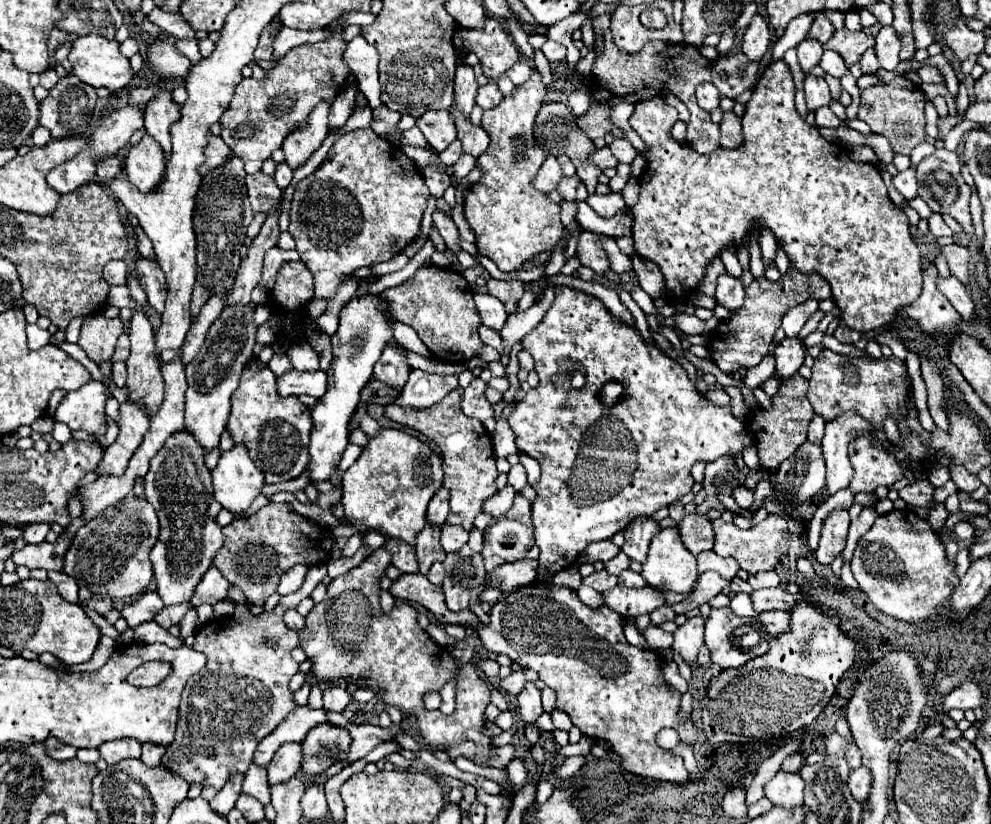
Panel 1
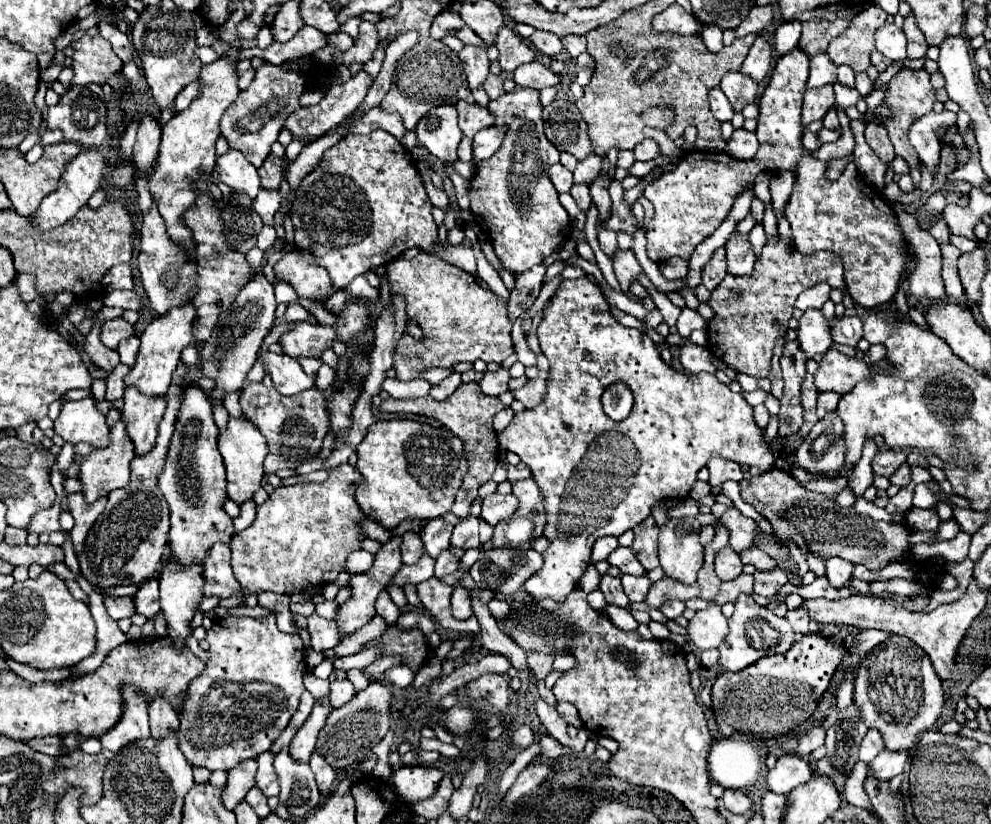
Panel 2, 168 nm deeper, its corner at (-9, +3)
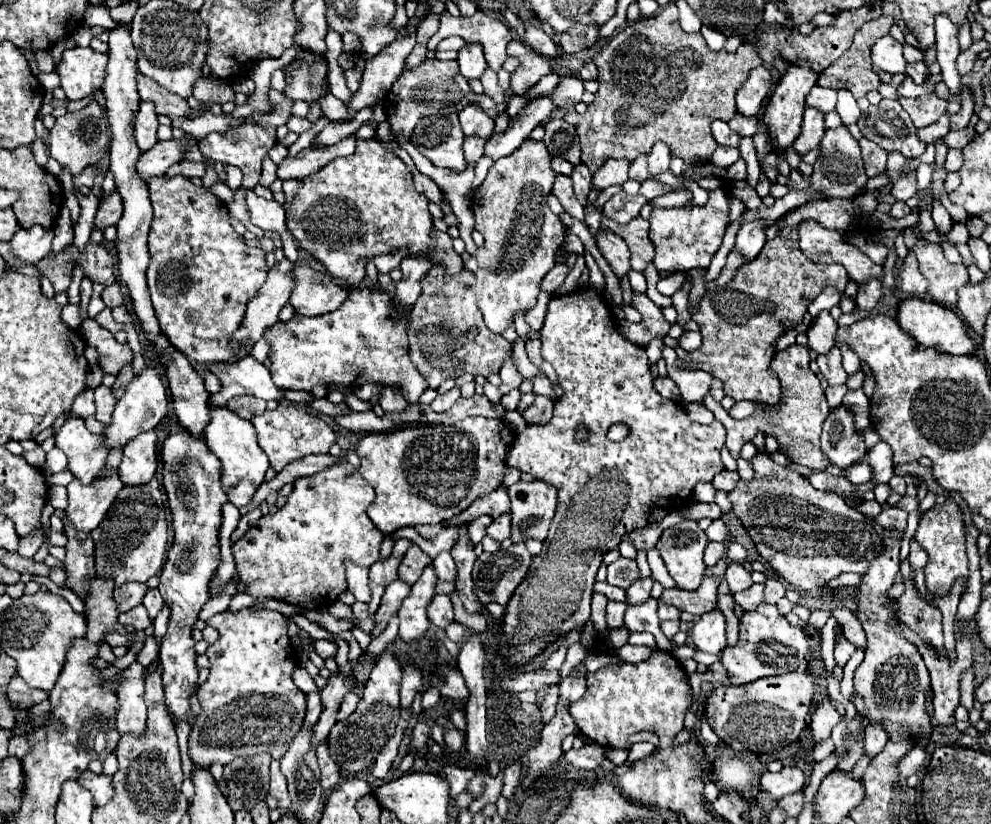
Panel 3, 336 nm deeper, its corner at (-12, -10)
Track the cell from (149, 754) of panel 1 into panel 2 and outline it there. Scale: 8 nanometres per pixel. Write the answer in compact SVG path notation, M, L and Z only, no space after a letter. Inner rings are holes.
M155 699L149 705L149 721L151 721L151 737L155 741L161 741L171 731L179 729L179 715L173 713L171 705L163 699Z

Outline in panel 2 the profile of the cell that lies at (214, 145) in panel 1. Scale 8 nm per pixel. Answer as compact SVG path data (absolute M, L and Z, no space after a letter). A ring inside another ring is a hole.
M229 149L227 153L217 157L215 165L221 183L231 189L245 191L251 199L255 199L261 188L260 177L255 168L237 149Z

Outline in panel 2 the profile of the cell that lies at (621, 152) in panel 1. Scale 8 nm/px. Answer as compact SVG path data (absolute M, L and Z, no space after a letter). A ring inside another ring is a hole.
M643 139L639 145L635 145L633 153L635 153L637 161L649 161L649 159L659 157L659 147L653 139Z

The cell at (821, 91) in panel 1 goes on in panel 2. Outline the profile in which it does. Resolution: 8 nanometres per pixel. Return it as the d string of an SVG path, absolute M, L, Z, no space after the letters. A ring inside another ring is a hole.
M823 85L819 89L807 89L805 101L803 101L803 125L823 119L825 113L833 107L833 103L835 103L833 85Z

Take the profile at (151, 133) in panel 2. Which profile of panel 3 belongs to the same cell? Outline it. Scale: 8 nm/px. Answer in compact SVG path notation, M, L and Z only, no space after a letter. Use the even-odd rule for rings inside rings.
M140 100L140 108L134 118L134 138L138 148L150 150L156 144L156 128L158 128L158 114L150 100Z

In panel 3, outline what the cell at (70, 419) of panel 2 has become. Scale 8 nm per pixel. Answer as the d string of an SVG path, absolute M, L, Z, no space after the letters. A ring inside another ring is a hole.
M70 418L54 438L56 446L68 456L68 470L82 484L90 484L106 464L104 438L88 432L82 418Z

